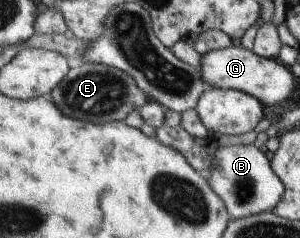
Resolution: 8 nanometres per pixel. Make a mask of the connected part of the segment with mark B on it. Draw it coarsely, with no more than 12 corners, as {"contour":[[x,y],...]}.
{"contour":[[255,144],[219,146],[209,185],[231,219],[272,212],[280,177]]}

